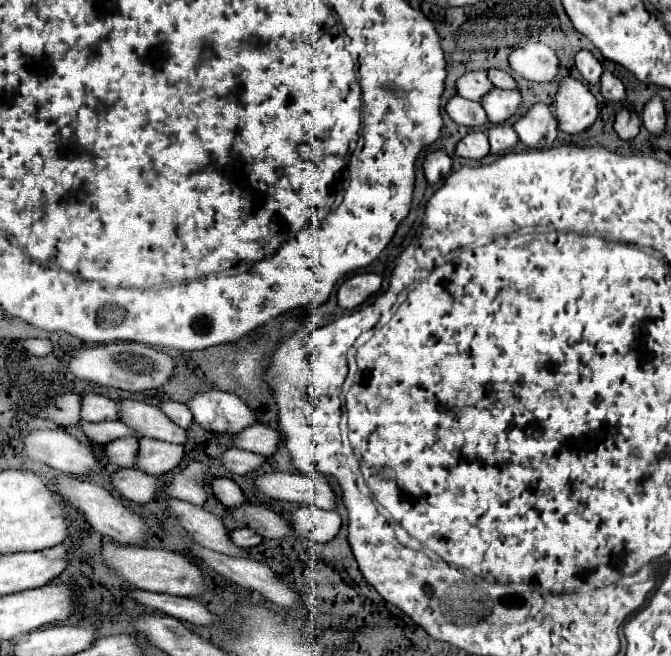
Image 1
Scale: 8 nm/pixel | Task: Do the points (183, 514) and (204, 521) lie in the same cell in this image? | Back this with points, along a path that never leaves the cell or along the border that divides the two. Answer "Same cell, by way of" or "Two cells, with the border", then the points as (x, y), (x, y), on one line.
Same cell, by way of (194, 518)

